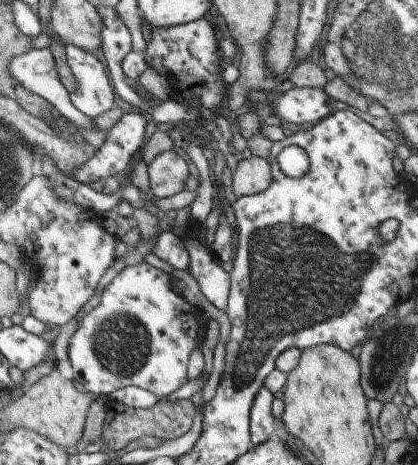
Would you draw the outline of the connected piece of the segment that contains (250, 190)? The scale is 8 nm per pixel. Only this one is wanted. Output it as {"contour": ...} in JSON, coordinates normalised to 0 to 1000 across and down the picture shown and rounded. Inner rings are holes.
{"contour":[[[608,335],[577,344],[555,372],[555,402],[572,426],[636,411],[653,387],[653,363],[646,342]]]}

